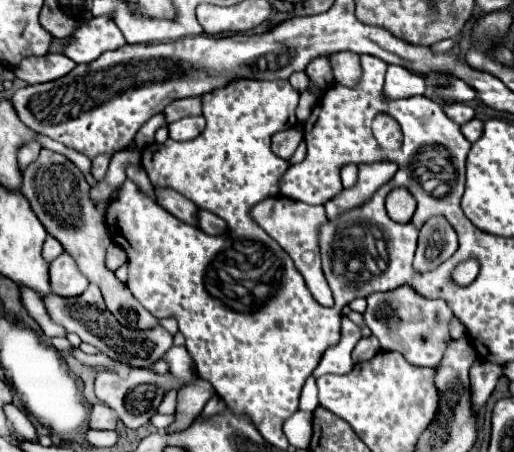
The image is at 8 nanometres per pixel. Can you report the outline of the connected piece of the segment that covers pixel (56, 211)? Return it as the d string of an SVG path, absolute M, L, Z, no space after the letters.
M42 149L40 157L32 167L26 169L24 181L22 181L22 193L30 201L32 211L40 219L40 223L46 227L48 235L56 237L64 251L76 261L80 273L92 283L96 283L102 291L102 297L106 301L108 311L128 329L134 331L148 331L158 325L158 319L146 311L140 301L130 293L130 289L106 267L106 247L112 243L110 231L106 227L104 215L100 215L90 199L90 185L84 179L82 171L68 161L62 153Z

